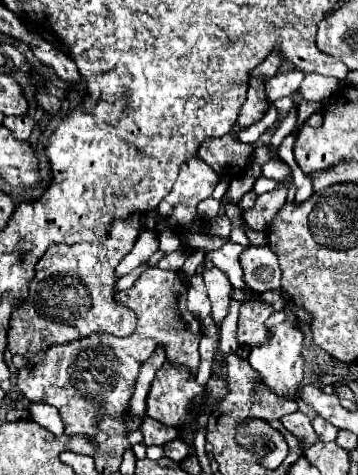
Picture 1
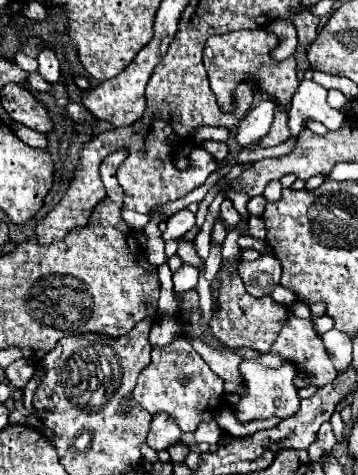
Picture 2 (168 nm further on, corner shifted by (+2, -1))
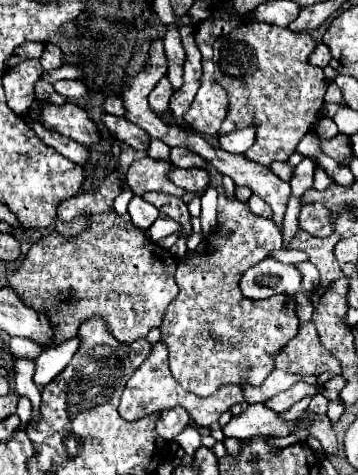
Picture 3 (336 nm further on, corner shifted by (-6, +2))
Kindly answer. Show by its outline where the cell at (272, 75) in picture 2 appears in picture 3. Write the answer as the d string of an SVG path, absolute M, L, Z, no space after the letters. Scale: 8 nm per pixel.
M246 23L238 27L238 37L240 39L236 39L230 33L214 41L214 65L216 65L214 79L226 89L230 99L228 115L218 133L224 135L252 125L256 129L256 141L244 153L244 157L260 165L270 165L272 161L288 161L288 157L296 151L300 139L312 131L320 111L324 109L324 93L328 87L326 77L320 67L308 63L308 57L314 51L316 41L312 39L310 33L294 33L290 29L282 29L270 23Z

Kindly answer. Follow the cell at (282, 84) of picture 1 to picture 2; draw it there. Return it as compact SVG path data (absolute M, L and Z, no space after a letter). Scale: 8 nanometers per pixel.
M262 100L260 106L254 106L246 118L238 124L236 128L236 142L240 146L248 146L250 142L262 138L264 134L268 134L270 126L272 126L272 118L274 118L274 100Z

